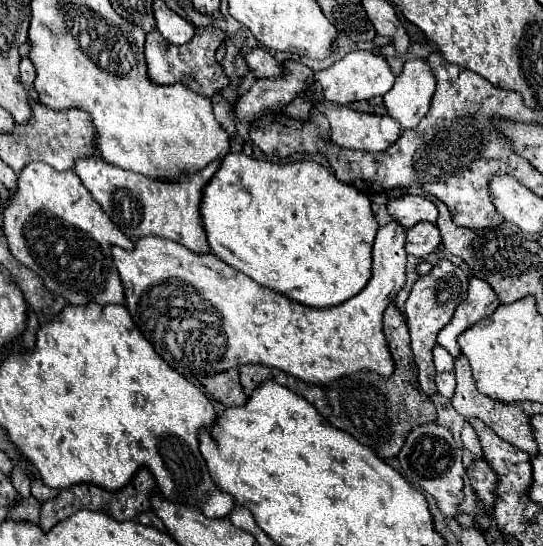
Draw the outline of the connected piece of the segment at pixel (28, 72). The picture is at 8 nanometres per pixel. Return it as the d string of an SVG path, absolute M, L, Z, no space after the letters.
M24 57L24 59L20 61L20 73L22 73L22 83L24 83L26 87L30 87L30 85L34 83L36 71L34 71L34 65L30 63L28 57Z

